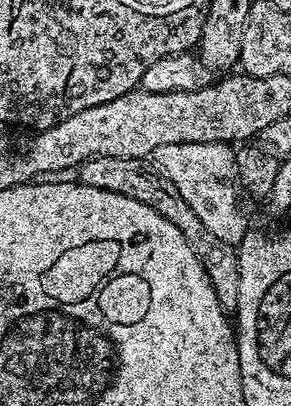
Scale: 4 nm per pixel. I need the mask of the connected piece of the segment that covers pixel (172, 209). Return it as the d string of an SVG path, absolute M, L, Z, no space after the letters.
M95 157L89 161L83 161L78 166L78 180L83 185L90 187L102 187L102 191L114 191L126 195L130 199L138 199L138 203L146 203L162 219L170 219L178 231L190 243L194 255L202 263L206 275L212 280L214 291L218 295L218 303L225 311L235 310L238 303L238 283L240 282L240 272L238 271L237 250L233 246L222 243L222 239L215 237L207 227L190 211L190 203L178 195L178 187L170 183L160 174L159 169L153 167L143 157Z

